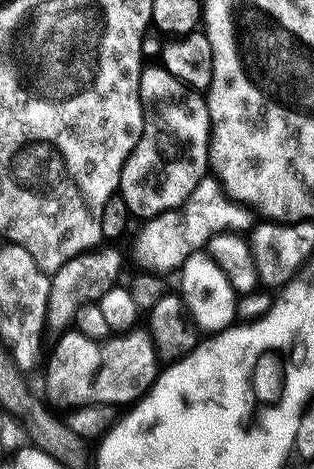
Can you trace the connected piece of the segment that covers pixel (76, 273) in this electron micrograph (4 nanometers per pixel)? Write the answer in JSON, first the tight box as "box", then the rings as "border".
{"box":[45,246,121,334],"border":[[[103,246],[94,249],[92,252],[84,252],[59,266],[59,270],[52,273],[49,282],[49,297],[47,298],[47,318],[45,319],[46,329],[50,333],[60,334],[76,321],[82,308],[96,305],[107,294],[107,290],[118,287],[121,276],[121,252],[117,246]]]}

